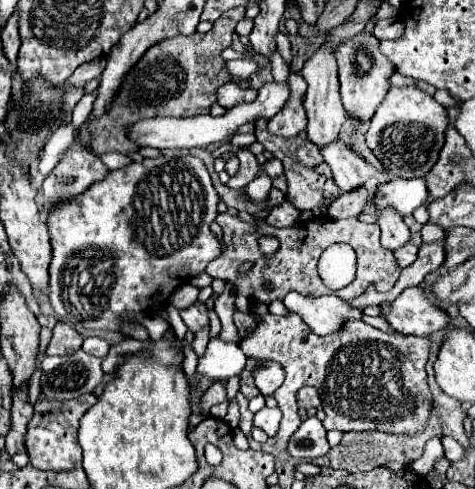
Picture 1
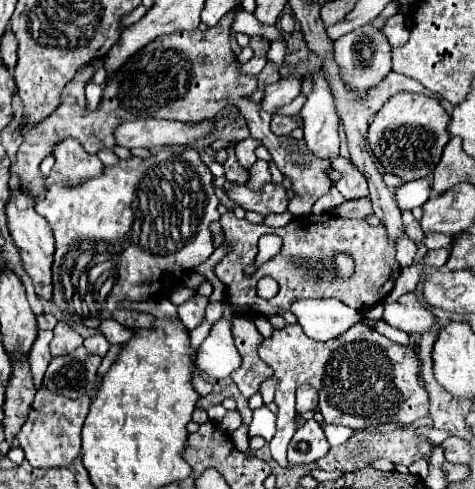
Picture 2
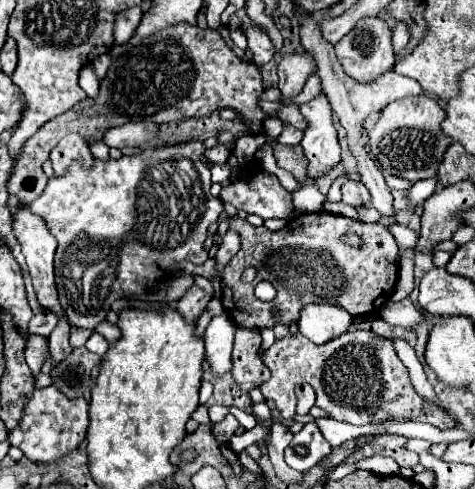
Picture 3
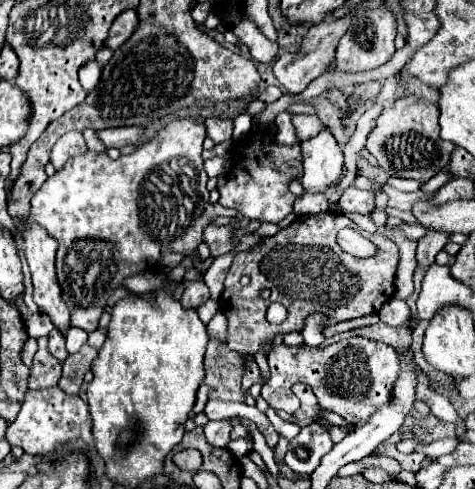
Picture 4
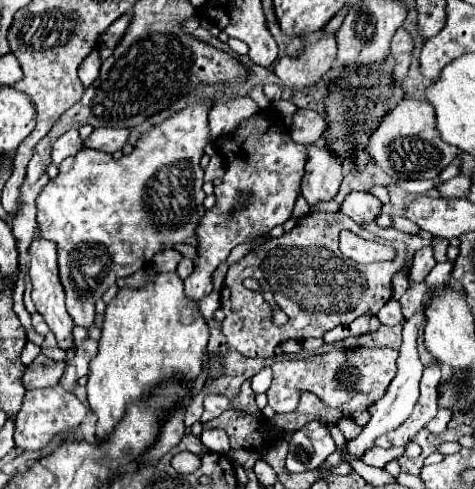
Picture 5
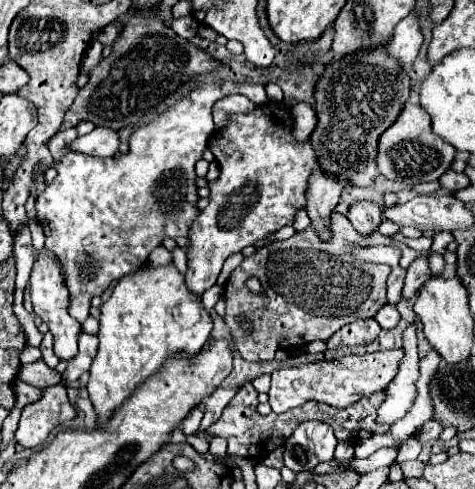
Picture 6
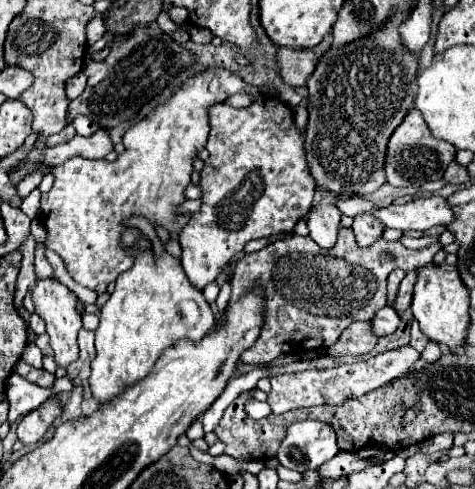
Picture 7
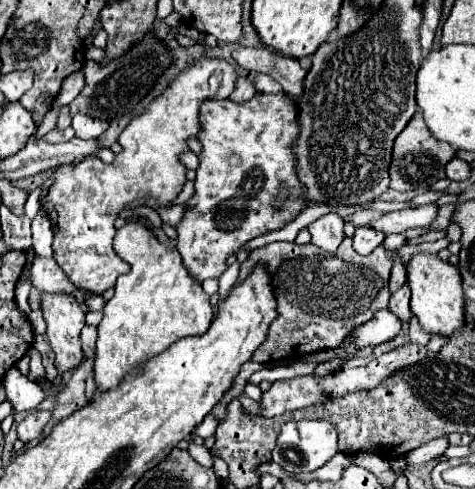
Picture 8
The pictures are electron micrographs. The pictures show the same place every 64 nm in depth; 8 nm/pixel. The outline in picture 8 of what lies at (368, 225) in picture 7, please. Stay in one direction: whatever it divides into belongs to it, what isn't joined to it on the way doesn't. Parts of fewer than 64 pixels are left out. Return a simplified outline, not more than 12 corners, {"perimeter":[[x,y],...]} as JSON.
{"perimeter":[[358,226],[354,248],[370,254],[384,240],[384,232],[370,226]]}

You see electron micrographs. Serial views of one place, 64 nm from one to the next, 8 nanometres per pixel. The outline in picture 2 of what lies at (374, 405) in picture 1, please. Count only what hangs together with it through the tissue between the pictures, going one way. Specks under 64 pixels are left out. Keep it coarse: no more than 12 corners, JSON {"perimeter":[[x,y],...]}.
{"perimeter":[[298,322],[258,356],[280,380],[272,458],[286,466],[294,394],[362,430],[428,416],[416,346],[362,322],[326,342]]}

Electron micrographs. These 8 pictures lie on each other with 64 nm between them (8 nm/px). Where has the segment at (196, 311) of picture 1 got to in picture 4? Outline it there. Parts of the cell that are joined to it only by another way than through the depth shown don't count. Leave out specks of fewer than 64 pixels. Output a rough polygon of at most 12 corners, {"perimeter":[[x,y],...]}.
{"perimeter":[[186,282],[180,304],[186,310],[200,308],[210,300],[208,286]]}

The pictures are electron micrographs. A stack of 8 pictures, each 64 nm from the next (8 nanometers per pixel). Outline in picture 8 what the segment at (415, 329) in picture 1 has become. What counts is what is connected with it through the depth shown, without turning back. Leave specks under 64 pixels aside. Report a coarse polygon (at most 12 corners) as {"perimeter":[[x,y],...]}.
{"perimeter":[[388,308],[356,330],[358,346],[378,346],[400,332]]}

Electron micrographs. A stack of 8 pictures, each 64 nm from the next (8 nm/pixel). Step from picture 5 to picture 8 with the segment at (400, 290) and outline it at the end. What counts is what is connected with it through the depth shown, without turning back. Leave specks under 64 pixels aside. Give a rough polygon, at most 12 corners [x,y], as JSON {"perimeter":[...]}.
{"perimeter":[[394,262],[390,274],[390,292],[406,282],[406,268]]}

